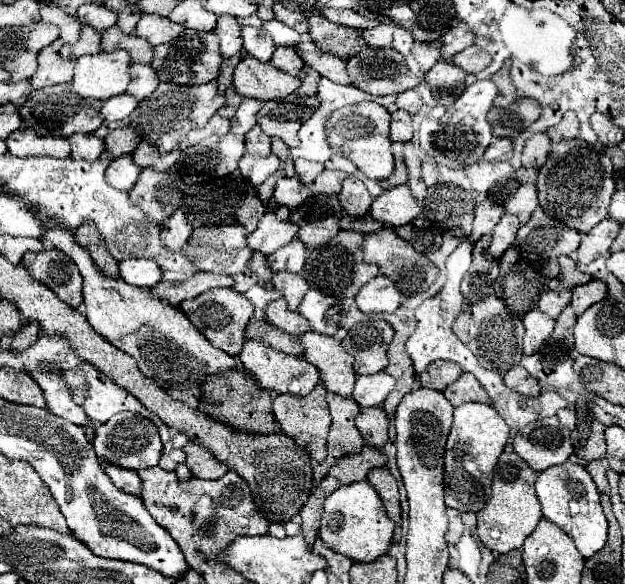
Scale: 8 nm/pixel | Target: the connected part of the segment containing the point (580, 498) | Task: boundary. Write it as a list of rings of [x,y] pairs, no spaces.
[[[564,462],[542,470],[536,480],[536,494],[542,504],[544,518],[560,526],[574,540],[578,552],[584,558],[590,558],[604,548],[608,540],[608,522],[600,506],[600,492],[584,466]]]

